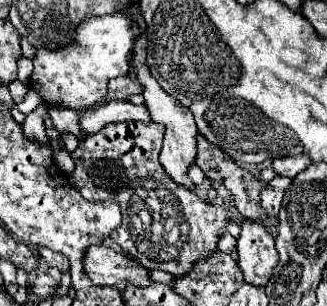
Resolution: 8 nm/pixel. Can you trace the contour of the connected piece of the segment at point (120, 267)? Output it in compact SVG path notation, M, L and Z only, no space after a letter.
M104 245L88 247L82 265L94 285L116 285L118 281L128 281L132 285L150 283L148 271L142 265L138 265L132 257L116 253Z

